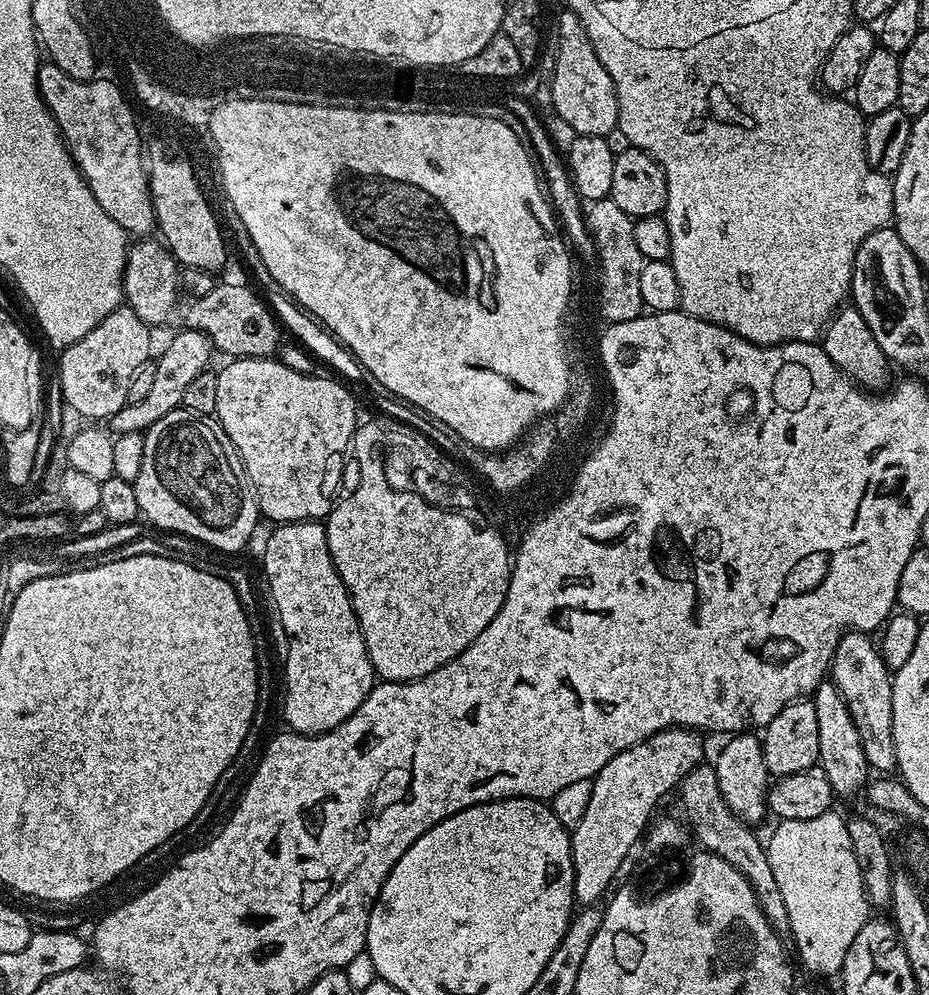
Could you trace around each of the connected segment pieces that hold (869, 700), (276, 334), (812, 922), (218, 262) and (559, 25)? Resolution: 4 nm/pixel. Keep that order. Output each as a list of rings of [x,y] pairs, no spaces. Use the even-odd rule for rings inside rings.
[[[846,632],[836,647],[836,657],[830,665],[830,680],[836,685],[846,706],[850,710],[850,718],[854,718],[854,726],[858,729],[858,738],[862,742],[862,750],[866,754],[869,769],[880,774],[892,774],[897,771],[896,751],[894,750],[894,706],[892,705],[892,676],[881,658],[873,637],[866,632]]]
[[[217,283],[210,294],[197,296],[184,312],[185,325],[198,326],[212,342],[217,353],[225,352],[228,358],[272,358],[282,344],[281,325],[259,295],[255,296],[244,284]]]
[[[830,810],[826,814],[818,814],[818,818],[782,820],[775,826],[772,837],[766,840],[766,847],[770,870],[774,870],[778,890],[782,890],[782,899],[786,902],[790,939],[800,951],[800,960],[806,971],[816,976],[835,977],[842,970],[850,942],[858,938],[858,930],[862,930],[864,923],[870,919],[868,895],[864,893],[858,858],[854,858],[845,817],[840,817],[836,810]]]
[[[151,143],[146,148],[148,189],[156,215],[156,228],[161,232],[163,243],[184,268],[197,268],[203,272],[220,274],[228,260],[228,248],[220,233],[220,224],[200,189],[201,177],[194,177],[184,157],[178,154],[164,154],[164,148]]]
[[[567,10],[561,13],[556,20],[554,35],[556,65],[551,72],[552,105],[558,115],[574,126],[577,136],[605,136],[617,128],[618,94],[614,82],[610,82],[606,66],[598,62],[598,54],[594,54],[594,46],[579,18]]]

